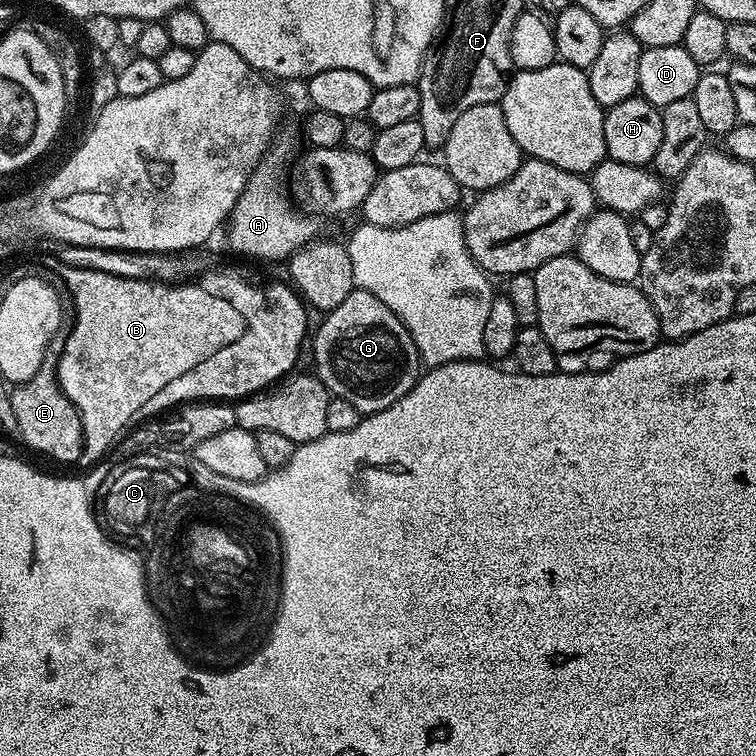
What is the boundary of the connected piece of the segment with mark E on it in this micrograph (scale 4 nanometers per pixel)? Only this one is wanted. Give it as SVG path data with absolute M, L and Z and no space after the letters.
M60 342L46 346L38 374L34 374L34 378L30 378L25 384L15 385L11 389L11 397L14 419L17 422L16 432L21 442L52 460L75 465L84 449L84 427L80 421L80 411L70 402L58 378L63 349L64 345Z

